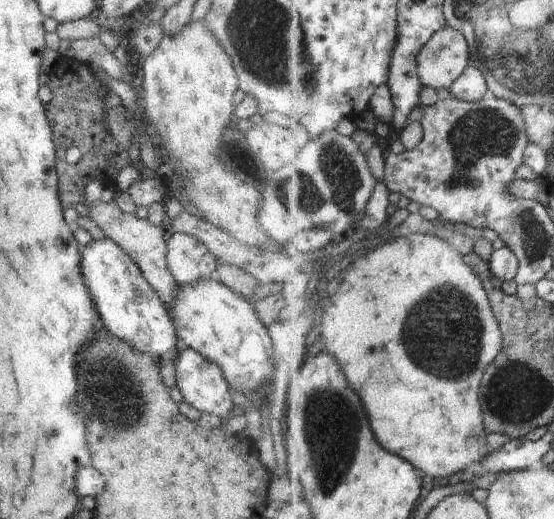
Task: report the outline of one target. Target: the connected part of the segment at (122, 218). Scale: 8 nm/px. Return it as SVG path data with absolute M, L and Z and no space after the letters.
M86 202L89 219L93 220L103 231L104 235L112 239L135 262L142 271L142 275L149 285L157 292L164 304L172 303L174 293L178 290L178 283L169 271L166 262L168 232L163 227L155 227L147 218L139 218L136 214L128 214L113 202Z

